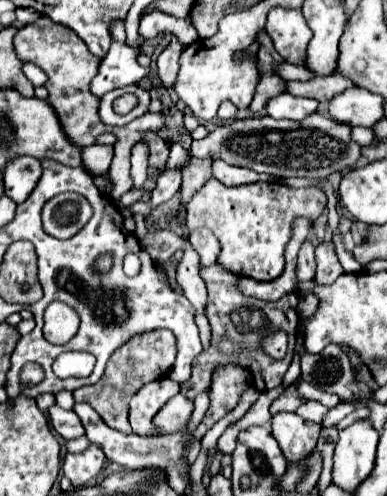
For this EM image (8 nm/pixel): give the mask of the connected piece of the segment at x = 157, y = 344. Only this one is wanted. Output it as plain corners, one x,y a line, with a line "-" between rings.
154,330
152,334
142,334
142,336
130,338
120,350
116,350
116,354
112,354
100,382
76,390
74,398
76,398
76,402
90,404
110,428
116,428
124,434
130,434
132,432
132,428
128,424
130,398
144,384
158,380
158,378
164,378
170,372
174,360
176,360
176,338
170,330

